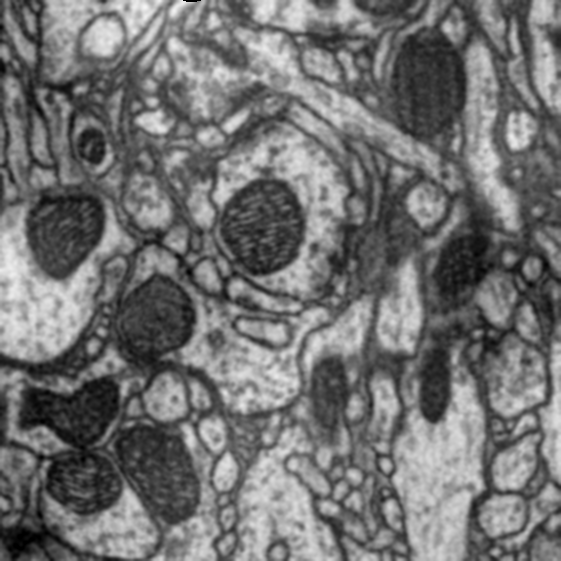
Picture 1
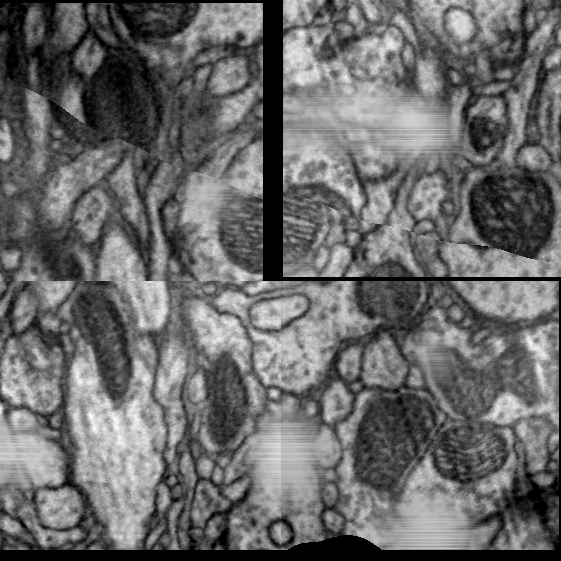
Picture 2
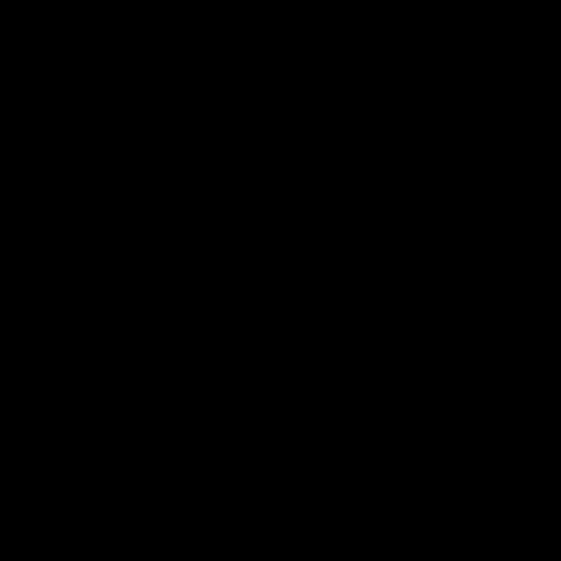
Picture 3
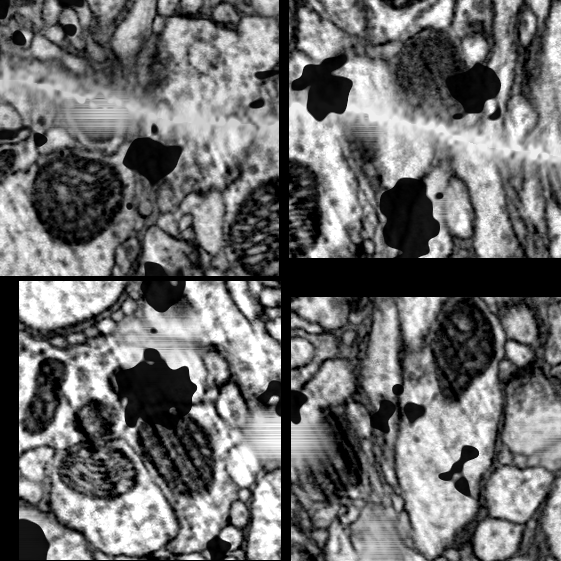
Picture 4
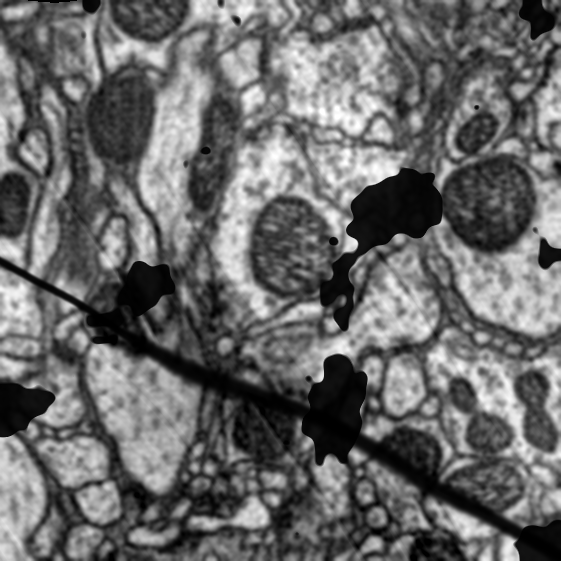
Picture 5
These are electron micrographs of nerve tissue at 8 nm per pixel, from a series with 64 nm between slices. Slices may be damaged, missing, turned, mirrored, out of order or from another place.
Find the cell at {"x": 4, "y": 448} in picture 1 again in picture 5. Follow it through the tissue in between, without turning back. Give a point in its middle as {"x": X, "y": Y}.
{"x": 546, "y": 476}

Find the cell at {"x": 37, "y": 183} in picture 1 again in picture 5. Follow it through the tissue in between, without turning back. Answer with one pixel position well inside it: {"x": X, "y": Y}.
{"x": 513, "y": 146}

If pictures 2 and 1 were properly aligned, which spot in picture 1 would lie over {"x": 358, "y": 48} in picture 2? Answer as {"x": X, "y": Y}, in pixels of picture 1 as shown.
{"x": 208, "y": 50}

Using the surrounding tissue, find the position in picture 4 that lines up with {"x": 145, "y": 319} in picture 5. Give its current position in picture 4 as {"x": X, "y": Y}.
{"x": 428, "y": 323}

